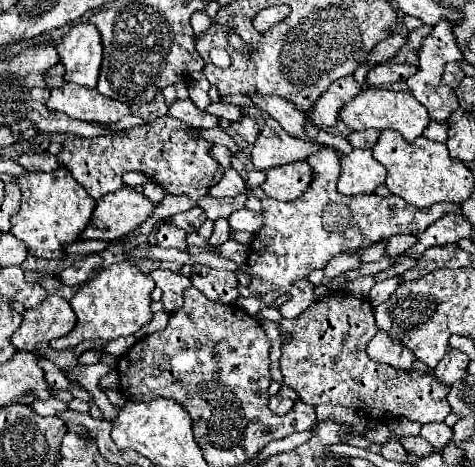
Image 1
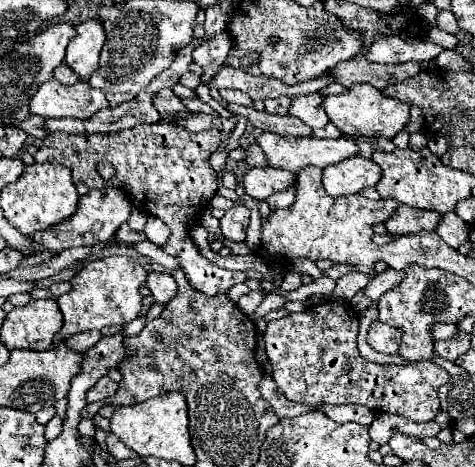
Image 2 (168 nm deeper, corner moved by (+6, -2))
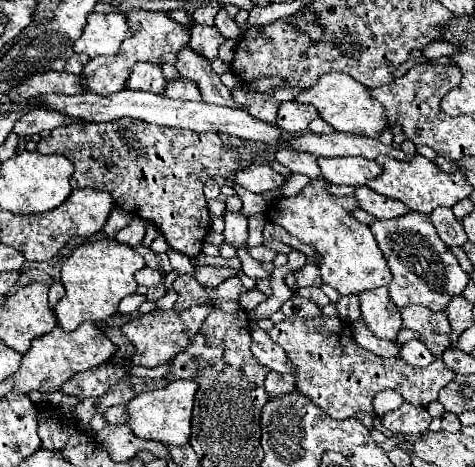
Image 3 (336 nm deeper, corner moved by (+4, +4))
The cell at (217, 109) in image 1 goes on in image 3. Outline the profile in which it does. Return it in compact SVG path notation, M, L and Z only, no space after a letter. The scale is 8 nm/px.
M178 76L176 80L166 80L164 96L178 98L178 100L196 100L196 102L202 100L196 82L190 82L190 80L182 78L182 76Z

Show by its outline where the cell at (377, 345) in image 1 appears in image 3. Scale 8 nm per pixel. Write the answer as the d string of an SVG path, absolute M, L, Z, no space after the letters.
M388 288L366 290L358 294L360 312L366 326L378 336L386 340L396 340L398 330L402 328L402 316L398 308L388 298Z

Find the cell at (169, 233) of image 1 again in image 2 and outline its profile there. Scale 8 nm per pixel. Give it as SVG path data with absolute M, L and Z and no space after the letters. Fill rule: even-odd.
M156 122L156 124L140 124L130 130L120 130L112 134L66 134L56 132L44 138L42 146L34 154L38 164L42 162L58 162L72 170L74 186L80 194L86 194L94 188L122 188L128 192L132 202L144 210L160 218L168 228L170 237L162 246L166 254L178 258L180 268L184 270L192 288L204 292L206 296L226 294L234 284L244 282L246 272L222 270L216 264L208 262L192 242L188 234L188 222L198 220L206 204L216 196L218 190L218 174L210 166L210 156L220 146L220 130L208 128L198 134L184 130L174 122ZM108 162L116 168L116 174L110 180L104 180L98 174L98 164Z

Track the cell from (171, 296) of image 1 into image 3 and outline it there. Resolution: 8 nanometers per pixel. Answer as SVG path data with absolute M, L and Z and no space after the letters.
M142 268L136 276L136 282L138 284L142 284L142 286L146 286L146 288L154 288L154 286L158 286L160 282L162 282L162 272L158 272L158 270L152 270L152 268Z

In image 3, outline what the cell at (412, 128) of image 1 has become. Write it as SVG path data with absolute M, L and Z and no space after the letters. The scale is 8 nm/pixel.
M338 72L322 74L318 82L312 88L302 90L294 98L294 102L312 104L320 112L320 118L324 122L328 122L330 126L334 126L338 132L344 132L344 134L360 134L360 136L378 138L380 132L388 126L384 120L382 106L376 100L370 100L368 88L362 88L362 84L358 84L354 78L346 74L338 74Z

